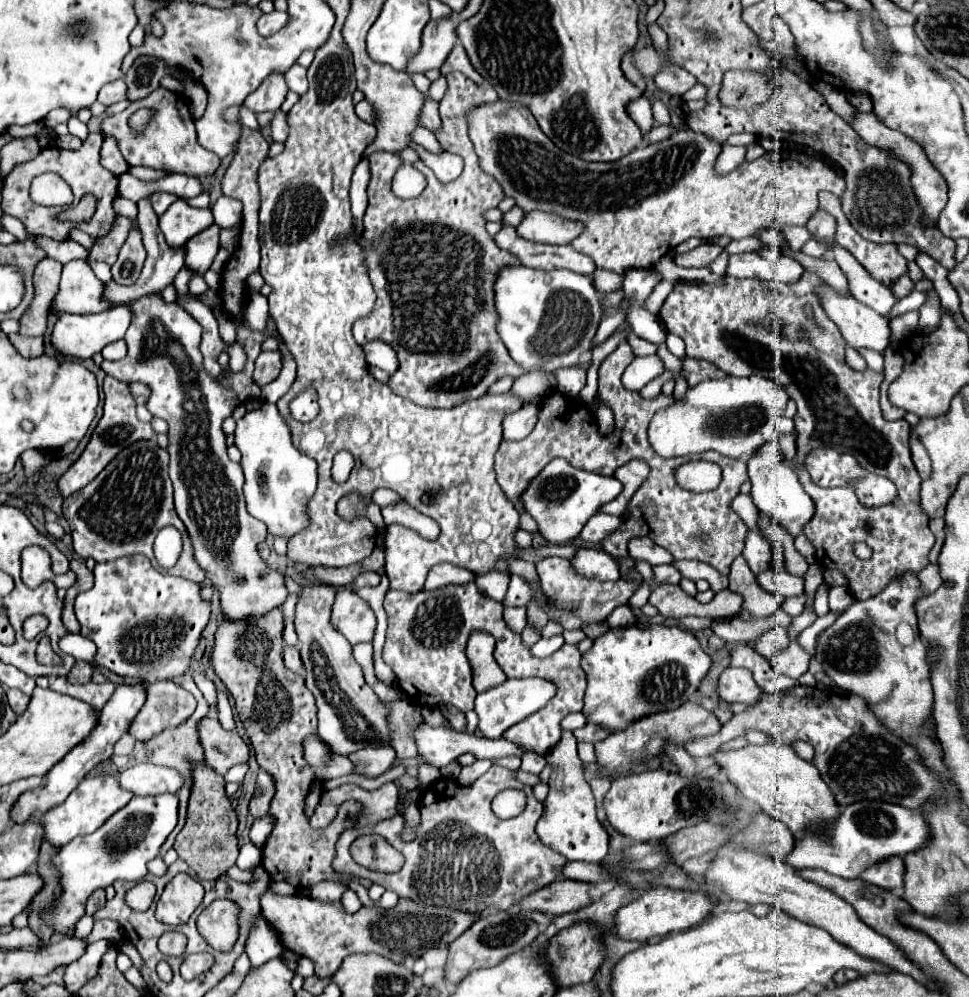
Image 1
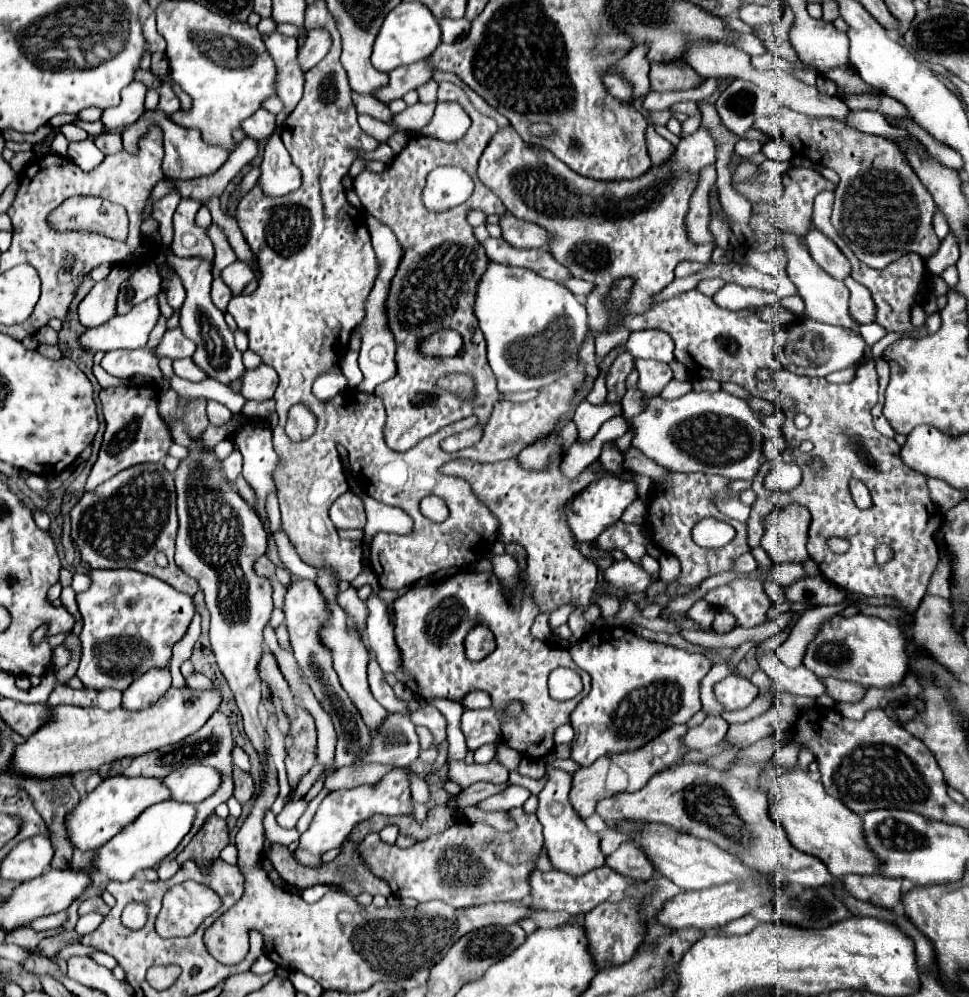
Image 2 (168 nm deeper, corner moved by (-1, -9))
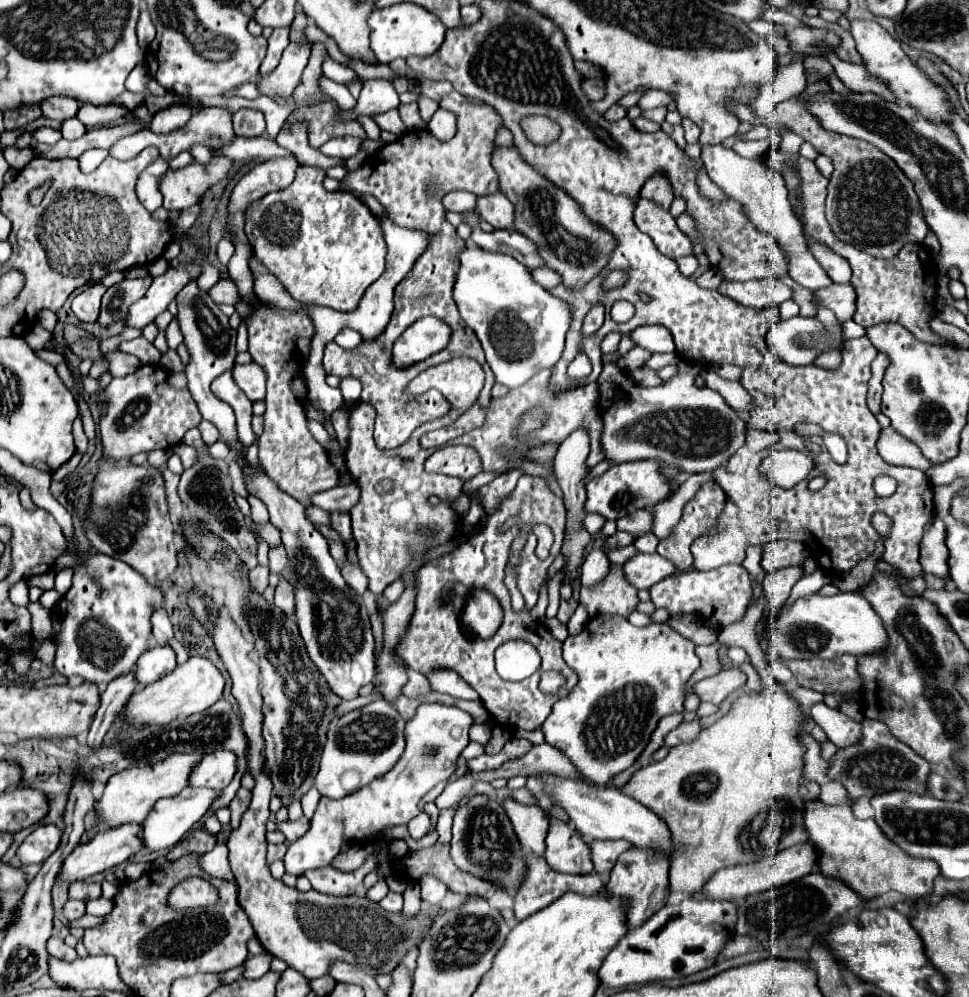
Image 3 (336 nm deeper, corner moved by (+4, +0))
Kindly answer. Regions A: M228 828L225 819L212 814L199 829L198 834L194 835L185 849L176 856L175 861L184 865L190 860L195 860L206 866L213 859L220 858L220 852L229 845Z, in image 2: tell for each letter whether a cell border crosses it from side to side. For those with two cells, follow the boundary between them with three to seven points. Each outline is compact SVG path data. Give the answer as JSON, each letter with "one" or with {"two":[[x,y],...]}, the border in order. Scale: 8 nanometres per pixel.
{"A":"one"}

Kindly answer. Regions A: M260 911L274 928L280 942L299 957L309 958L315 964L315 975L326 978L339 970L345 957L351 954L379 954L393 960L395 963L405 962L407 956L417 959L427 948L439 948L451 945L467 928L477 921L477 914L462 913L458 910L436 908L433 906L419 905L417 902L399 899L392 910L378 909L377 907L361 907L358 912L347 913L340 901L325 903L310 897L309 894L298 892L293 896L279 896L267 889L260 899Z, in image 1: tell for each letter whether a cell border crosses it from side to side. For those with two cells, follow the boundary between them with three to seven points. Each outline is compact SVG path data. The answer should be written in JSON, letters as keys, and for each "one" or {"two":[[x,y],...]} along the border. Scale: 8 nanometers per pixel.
{"A":"one"}

